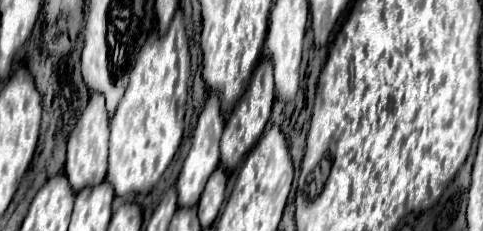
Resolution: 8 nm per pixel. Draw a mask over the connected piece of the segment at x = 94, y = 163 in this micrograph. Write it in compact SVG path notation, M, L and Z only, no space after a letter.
M97 92L91 94L83 114L79 116L75 128L67 140L67 162L65 162L65 176L71 188L77 192L85 186L97 186L105 180L107 174L107 142L109 142L109 116L105 110L105 98Z

